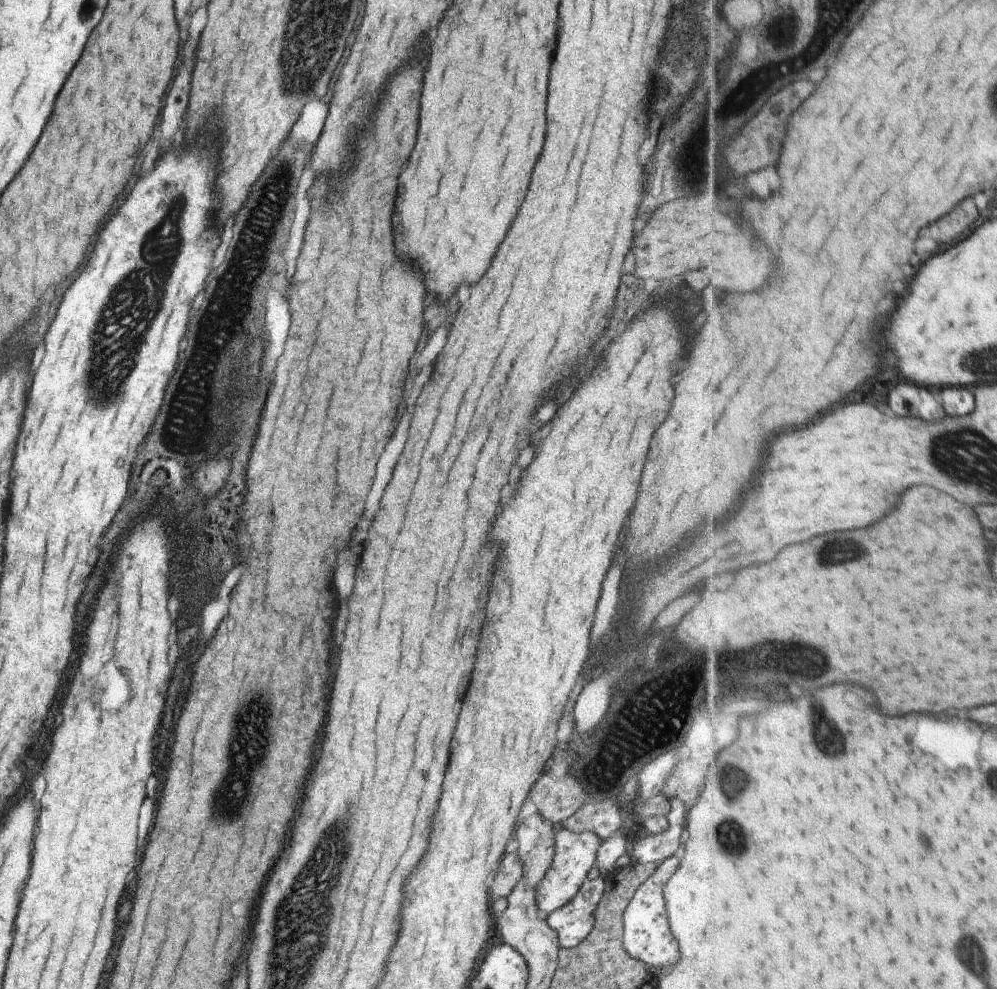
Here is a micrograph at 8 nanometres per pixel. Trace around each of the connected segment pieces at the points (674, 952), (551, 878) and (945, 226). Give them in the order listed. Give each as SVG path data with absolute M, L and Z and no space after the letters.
M679 854L658 863L657 868L650 874L633 893L629 904L622 914L622 945L627 954L635 960L643 962L649 968L665 968L669 970L679 960L677 941L672 937L668 918L665 912L663 888L666 880L679 866Z
M565 827L554 833L554 853L547 872L543 874L539 886L536 887L536 905L543 914L552 913L555 909L569 902L577 889L586 879L589 868L594 866L600 838L593 832L574 833Z
M965 198L951 216L947 216L941 222L933 224L931 228L923 230L921 236L925 236L925 240L931 238L931 240L937 240L941 244L953 244L977 220L979 220L979 210L977 210L977 204L975 204L975 198Z

